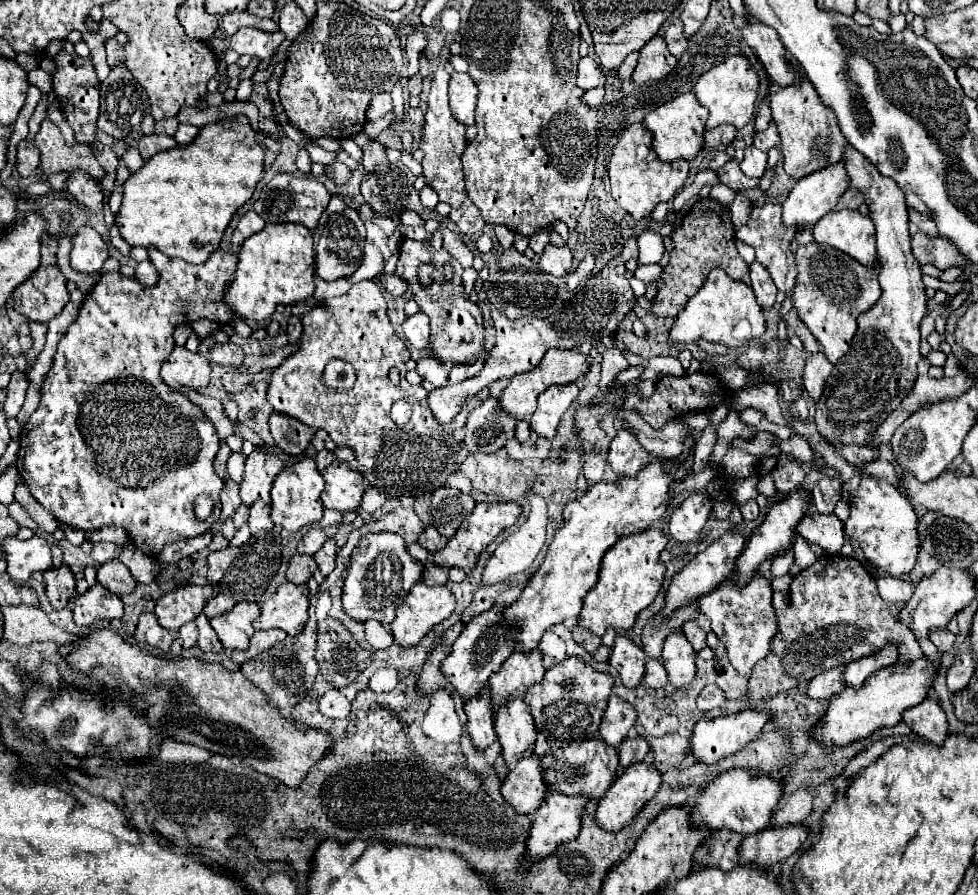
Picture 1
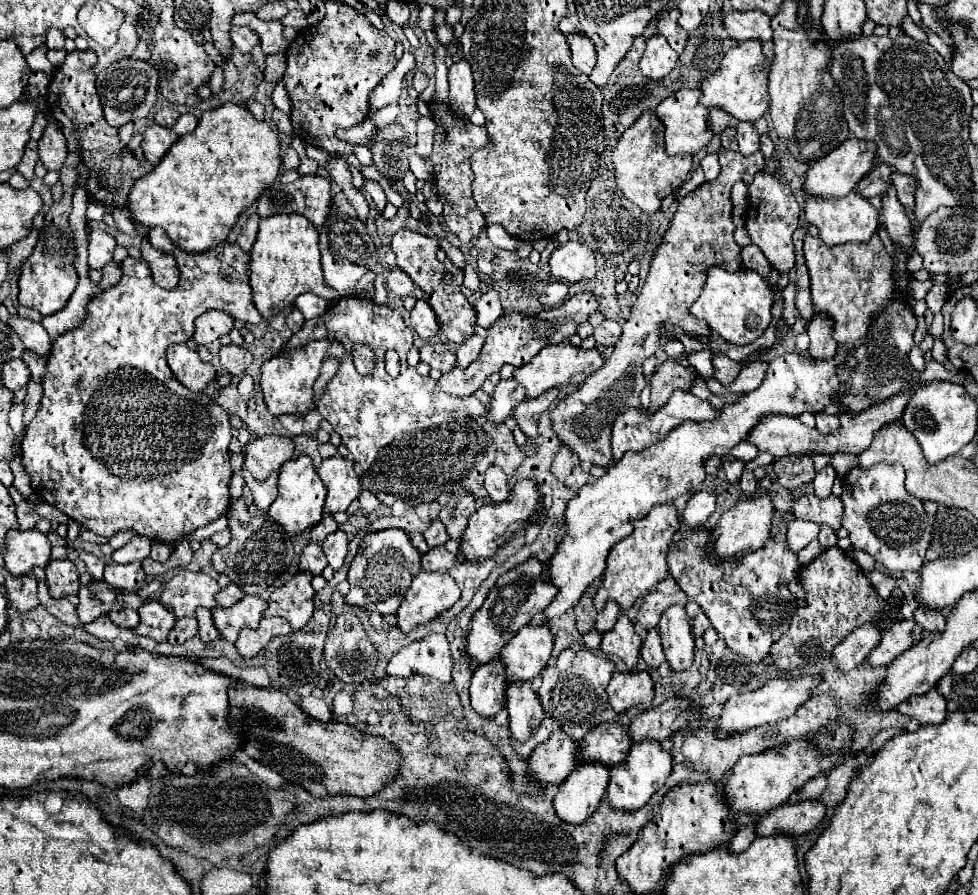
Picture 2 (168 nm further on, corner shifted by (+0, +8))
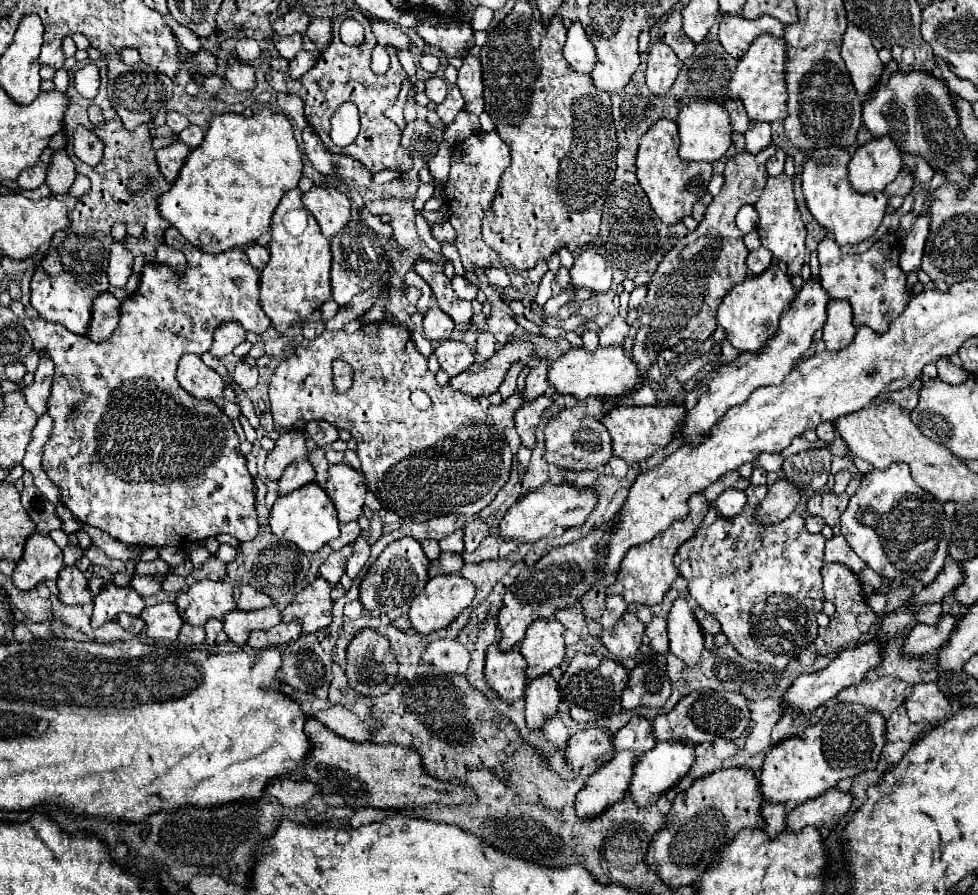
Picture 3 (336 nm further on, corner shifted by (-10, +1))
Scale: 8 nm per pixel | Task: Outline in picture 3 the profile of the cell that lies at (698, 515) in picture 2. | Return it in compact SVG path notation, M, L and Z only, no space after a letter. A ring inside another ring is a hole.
M726 489L718 499L716 499L716 507L718 513L724 519L732 519L734 515L738 515L746 505L746 493L738 491L738 489Z

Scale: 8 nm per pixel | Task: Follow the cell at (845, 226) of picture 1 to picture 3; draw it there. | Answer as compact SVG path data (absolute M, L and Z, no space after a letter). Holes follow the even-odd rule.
M818 147L804 159L802 191L814 219L830 233L840 247L856 245L876 233L882 223L888 199L884 193L858 193L848 179L848 163L852 155L846 147Z

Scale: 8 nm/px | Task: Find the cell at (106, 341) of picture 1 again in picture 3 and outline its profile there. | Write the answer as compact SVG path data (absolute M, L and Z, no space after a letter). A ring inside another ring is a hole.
M168 227L166 237L180 237L180 249L186 255L186 269L184 271L174 271L166 265L160 263L148 263L142 271L140 287L134 295L124 299L122 303L122 313L120 313L120 327L114 331L110 339L104 343L94 343L88 337L70 333L64 325L50 323L44 319L24 319L24 327L28 335L32 337L34 349L40 349L42 355L46 353L48 359L54 363L54 381L52 381L52 391L48 399L48 415L54 421L54 431L50 435L50 441L44 445L44 471L48 477L58 485L62 493L62 503L74 513L74 517L82 523L88 523L92 527L98 527L106 531L110 537L126 543L126 545L146 545L146 547L186 547L196 541L204 541L206 537L216 537L220 533L228 533L236 537L238 541L252 541L258 533L258 519L256 519L256 495L254 495L254 481L252 475L246 469L246 459L238 451L238 435L232 427L232 421L224 415L222 409L216 407L212 401L202 401L192 397L190 393L184 393L182 387L176 381L176 367L182 355L186 353L196 353L202 355L210 349L212 345L212 333L214 329L224 323L224 321L238 321L246 331L252 331L256 335L264 333L270 327L270 319L264 315L260 303L258 303L258 271L246 261L244 251L240 249L228 249L224 253L206 253L194 245L190 245L176 227Z

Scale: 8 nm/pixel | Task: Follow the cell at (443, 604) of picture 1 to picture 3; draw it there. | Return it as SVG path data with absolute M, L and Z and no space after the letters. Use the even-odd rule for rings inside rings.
M436 575L428 581L422 593L412 601L408 617L418 633L428 635L436 629L450 625L458 617L458 613L472 603L472 599L474 599L474 585L468 579L464 579L462 575Z

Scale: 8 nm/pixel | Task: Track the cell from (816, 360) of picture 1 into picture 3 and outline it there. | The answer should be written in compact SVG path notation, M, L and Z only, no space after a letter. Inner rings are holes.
M832 299L828 303L828 319L822 331L828 351L844 349L850 345L856 335L856 327L852 321L852 307L846 299Z

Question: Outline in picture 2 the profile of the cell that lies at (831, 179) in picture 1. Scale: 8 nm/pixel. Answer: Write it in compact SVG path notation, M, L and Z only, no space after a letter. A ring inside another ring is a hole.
M848 138L842 144L842 148L836 148L828 156L810 164L802 190L804 190L806 196L812 196L812 198L830 198L830 200L842 198L860 182L862 176L866 176L866 172L872 170L874 158L876 158L876 144L874 142Z

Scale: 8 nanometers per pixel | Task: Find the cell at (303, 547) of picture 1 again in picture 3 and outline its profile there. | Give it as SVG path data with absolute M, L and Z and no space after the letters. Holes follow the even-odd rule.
M358 521L344 523L344 525L340 525L340 537L338 537L338 539L332 539L328 545L330 545L334 551L340 551L344 545L352 543L358 535L360 535L360 525L358 525Z

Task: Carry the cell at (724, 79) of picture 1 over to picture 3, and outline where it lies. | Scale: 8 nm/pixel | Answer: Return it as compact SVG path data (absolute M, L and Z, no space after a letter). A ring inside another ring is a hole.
M764 33L764 35L756 37L756 41L752 41L746 55L738 61L738 67L730 81L728 97L740 97L746 107L746 113L752 121L772 123L772 121L784 121L788 117L788 113L786 113L788 95L786 95L786 81L784 81L786 59L788 59L786 41L782 37Z

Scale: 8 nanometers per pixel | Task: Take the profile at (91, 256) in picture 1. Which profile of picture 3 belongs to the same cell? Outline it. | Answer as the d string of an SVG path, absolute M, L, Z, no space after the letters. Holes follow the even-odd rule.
M114 243L112 245L112 257L110 257L110 265L108 265L108 281L114 287L124 289L128 277L132 275L132 253L122 245L122 243Z

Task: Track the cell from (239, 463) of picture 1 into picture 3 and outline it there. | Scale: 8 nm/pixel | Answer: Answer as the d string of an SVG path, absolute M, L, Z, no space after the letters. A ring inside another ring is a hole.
M298 459L298 461L292 463L290 467L286 467L282 479L278 481L278 485L280 485L278 495L288 495L290 491L312 483L314 477L316 477L316 473L314 473L312 463L310 463L308 459Z

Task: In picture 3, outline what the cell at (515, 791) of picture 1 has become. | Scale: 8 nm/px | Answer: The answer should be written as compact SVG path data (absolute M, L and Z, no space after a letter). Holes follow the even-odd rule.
M584 729L584 731L576 731L566 747L566 755L568 755L568 763L574 767L574 771L578 771L584 763L588 767L594 767L596 763L602 765L606 761L610 761L614 753L614 745L612 745L612 735L606 729Z

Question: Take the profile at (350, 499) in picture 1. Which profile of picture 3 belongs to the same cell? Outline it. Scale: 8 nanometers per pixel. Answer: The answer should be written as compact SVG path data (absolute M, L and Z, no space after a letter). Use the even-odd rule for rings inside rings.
M346 463L330 465L328 473L330 477L324 491L328 493L338 511L338 521L340 523L356 521L362 515L364 507L364 495L366 495L364 477Z

